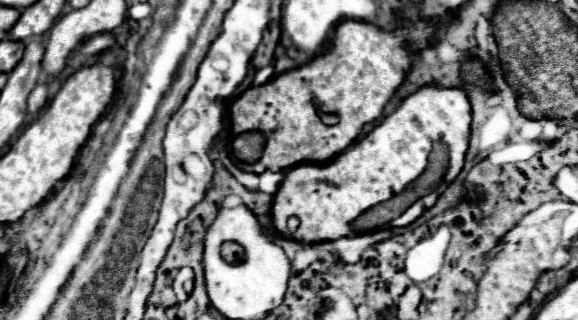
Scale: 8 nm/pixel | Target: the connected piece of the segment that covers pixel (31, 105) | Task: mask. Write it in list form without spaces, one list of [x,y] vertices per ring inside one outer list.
[[[39,82],[33,92],[29,94],[29,100],[27,100],[27,112],[29,114],[37,114],[45,108],[47,104],[47,84],[45,82]]]

